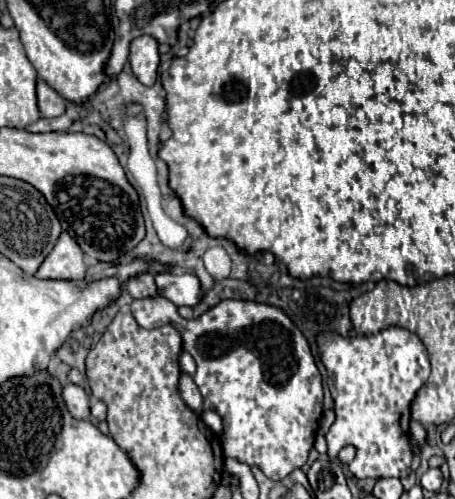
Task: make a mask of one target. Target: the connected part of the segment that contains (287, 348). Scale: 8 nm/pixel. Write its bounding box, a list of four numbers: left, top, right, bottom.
[130,296,322,482]

